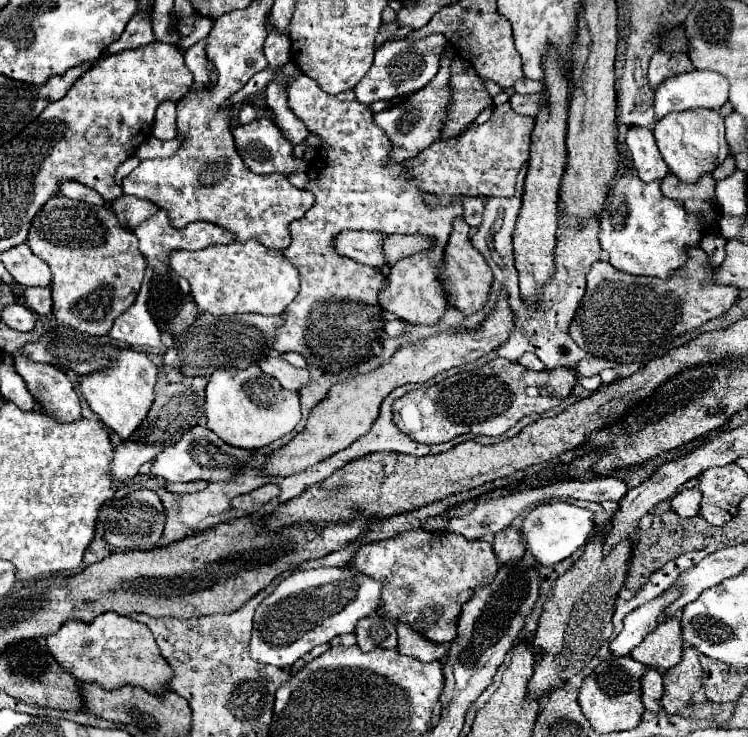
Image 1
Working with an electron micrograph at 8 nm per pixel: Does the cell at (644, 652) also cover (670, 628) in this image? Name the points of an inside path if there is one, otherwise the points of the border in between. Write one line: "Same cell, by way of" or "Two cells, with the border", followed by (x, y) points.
Same cell, by way of (657, 640)

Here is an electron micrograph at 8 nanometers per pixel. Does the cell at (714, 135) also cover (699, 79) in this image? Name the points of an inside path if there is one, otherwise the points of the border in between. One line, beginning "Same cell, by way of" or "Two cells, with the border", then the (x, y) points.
Two cells, with the border (657, 121), (661, 120), (662, 118), (664, 118), (664, 116), (667, 116), (668, 114), (676, 112), (680, 113), (688, 110), (712, 109), (719, 111)

